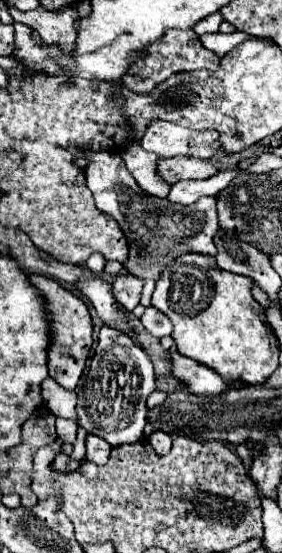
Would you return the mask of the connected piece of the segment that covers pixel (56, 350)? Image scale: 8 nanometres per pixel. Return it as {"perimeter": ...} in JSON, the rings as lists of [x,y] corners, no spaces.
{"perimeter":[[[31,275],[31,283],[43,291],[47,313],[51,317],[51,337],[53,343],[49,347],[49,375],[65,389],[75,389],[79,377],[83,375],[85,361],[89,357],[89,347],[93,343],[93,323],[89,317],[89,309],[85,303],[75,297],[71,291],[63,289],[55,279],[43,275]]]}

